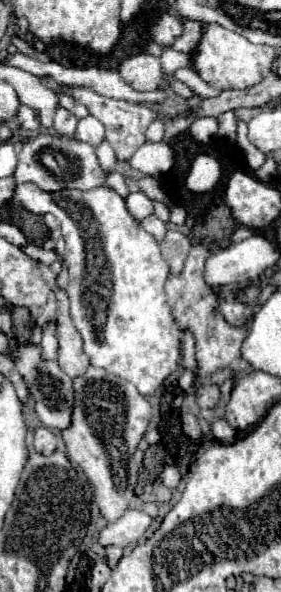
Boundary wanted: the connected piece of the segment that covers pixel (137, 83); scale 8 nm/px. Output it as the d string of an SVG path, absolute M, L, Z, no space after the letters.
M146 52L126 58L120 66L120 74L136 90L156 90L164 80L160 58Z

